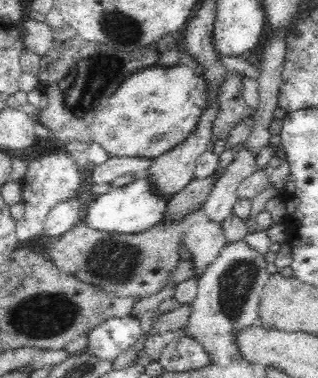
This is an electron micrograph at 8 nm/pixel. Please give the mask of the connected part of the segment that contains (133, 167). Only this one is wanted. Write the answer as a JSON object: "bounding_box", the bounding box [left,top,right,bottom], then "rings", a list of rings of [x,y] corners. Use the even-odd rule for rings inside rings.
{"bounding_box":[89,157,153,187],"rings":[[[110,157],[105,163],[96,165],[93,169],[91,173],[92,183],[89,184],[89,187],[98,185],[98,183],[110,183],[117,177],[123,177],[123,175],[141,177],[151,167],[153,161],[153,158]]]}

